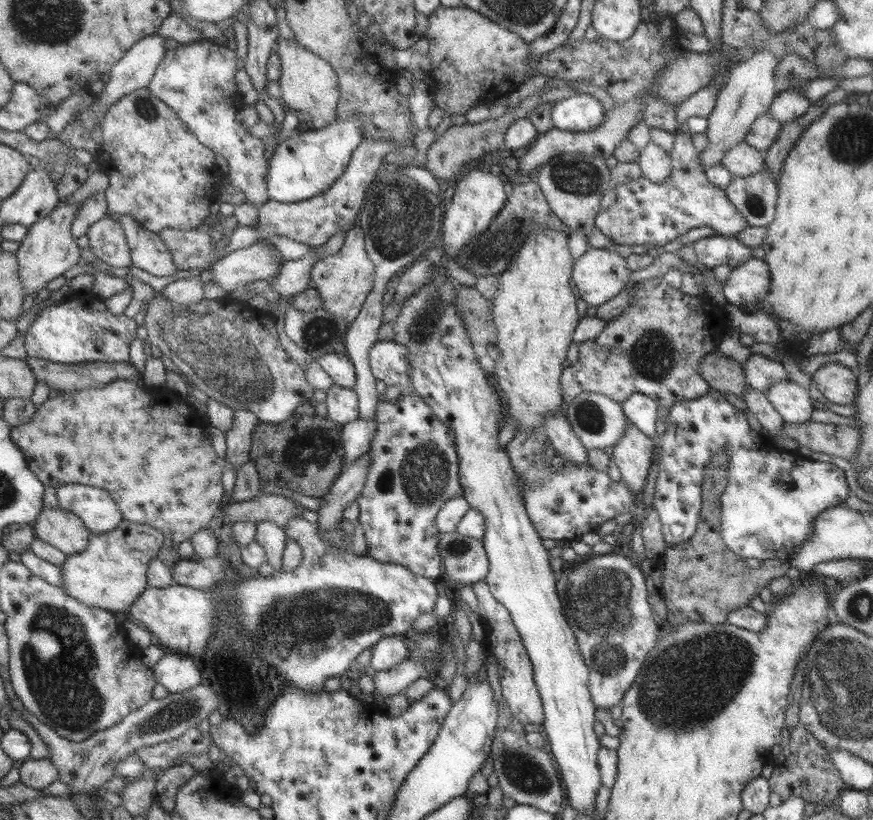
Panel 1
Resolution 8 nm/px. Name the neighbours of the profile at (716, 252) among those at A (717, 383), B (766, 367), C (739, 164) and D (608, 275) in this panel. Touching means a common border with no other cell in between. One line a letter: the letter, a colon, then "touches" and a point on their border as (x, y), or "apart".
A: apart
B: apart
C: apart
D: apart

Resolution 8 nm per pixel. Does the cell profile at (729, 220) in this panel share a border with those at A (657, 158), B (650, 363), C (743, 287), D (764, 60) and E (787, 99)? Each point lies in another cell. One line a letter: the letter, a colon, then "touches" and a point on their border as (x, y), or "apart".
A: touches (664, 179)
B: apart
C: apart
D: touches (698, 162)
E: apart

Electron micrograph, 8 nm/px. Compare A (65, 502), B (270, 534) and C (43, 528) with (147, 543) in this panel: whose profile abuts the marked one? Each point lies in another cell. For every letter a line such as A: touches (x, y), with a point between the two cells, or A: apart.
A: touches (109, 530)
B: apart
C: touches (82, 549)

